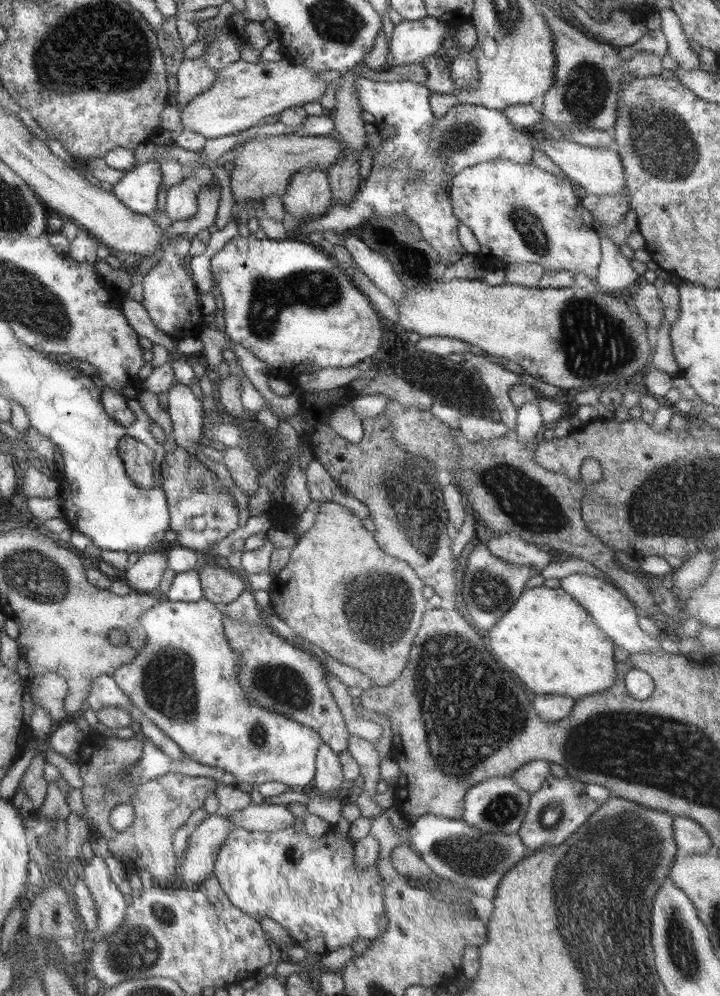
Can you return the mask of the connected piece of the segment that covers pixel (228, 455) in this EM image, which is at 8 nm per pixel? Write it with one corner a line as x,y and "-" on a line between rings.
244,446
226,447
222,454
224,466
227,466
230,471
236,488
241,490
247,497
254,496
258,487
257,476
261,471
250,459
249,453

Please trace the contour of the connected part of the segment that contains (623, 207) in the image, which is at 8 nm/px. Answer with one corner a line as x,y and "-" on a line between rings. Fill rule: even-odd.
586,193
581,197
581,203
595,216
597,223
606,226
620,223
630,210
629,202
624,195
602,196

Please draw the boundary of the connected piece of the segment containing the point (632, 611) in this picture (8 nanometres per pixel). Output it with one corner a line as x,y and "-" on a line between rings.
571,574
561,578
560,588
563,588
570,596
578,598
578,602
586,609
591,617
596,620
598,628
602,628
613,641
615,646
621,646
631,654
648,654
653,650
661,650
659,637
650,636
638,625
640,612
635,604
612,583
595,577
591,574

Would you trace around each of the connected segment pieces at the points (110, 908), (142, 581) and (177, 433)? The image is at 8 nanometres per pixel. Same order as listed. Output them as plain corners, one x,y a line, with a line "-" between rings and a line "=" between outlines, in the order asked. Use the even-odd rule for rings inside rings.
94,855
84,862
82,881
94,897
99,920
99,929
91,935
96,939
107,937
121,927
126,916
124,893
110,882
111,875
104,859
=
157,549
139,554
137,562
128,565
121,577
133,588
134,592
152,593
158,590
167,566
167,556
=
175,383
168,390
168,409
173,422
171,434
176,444
190,456
196,457
200,450
199,444
205,443
203,428
203,404
194,396
189,387

